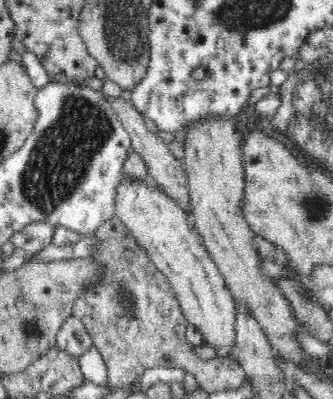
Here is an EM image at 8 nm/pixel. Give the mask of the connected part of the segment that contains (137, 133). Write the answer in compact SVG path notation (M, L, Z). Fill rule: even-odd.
M106 96L104 98L110 104L117 118L121 121L123 128L130 134L132 147L144 160L149 178L154 181L158 187L162 188L164 193L167 193L182 210L189 213L190 203L187 176L184 175L184 170L180 167L180 161L170 152L168 145L162 142L162 139L158 135L146 129L144 118L132 107L130 102L126 101L122 96Z

